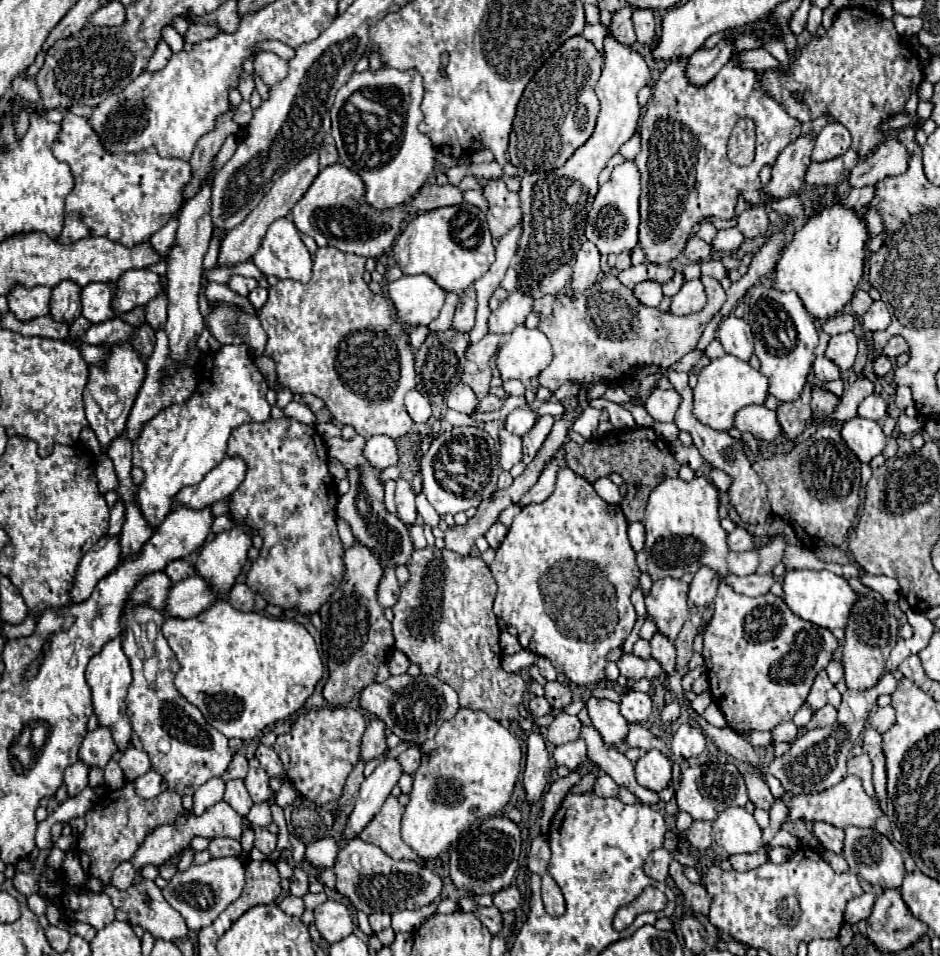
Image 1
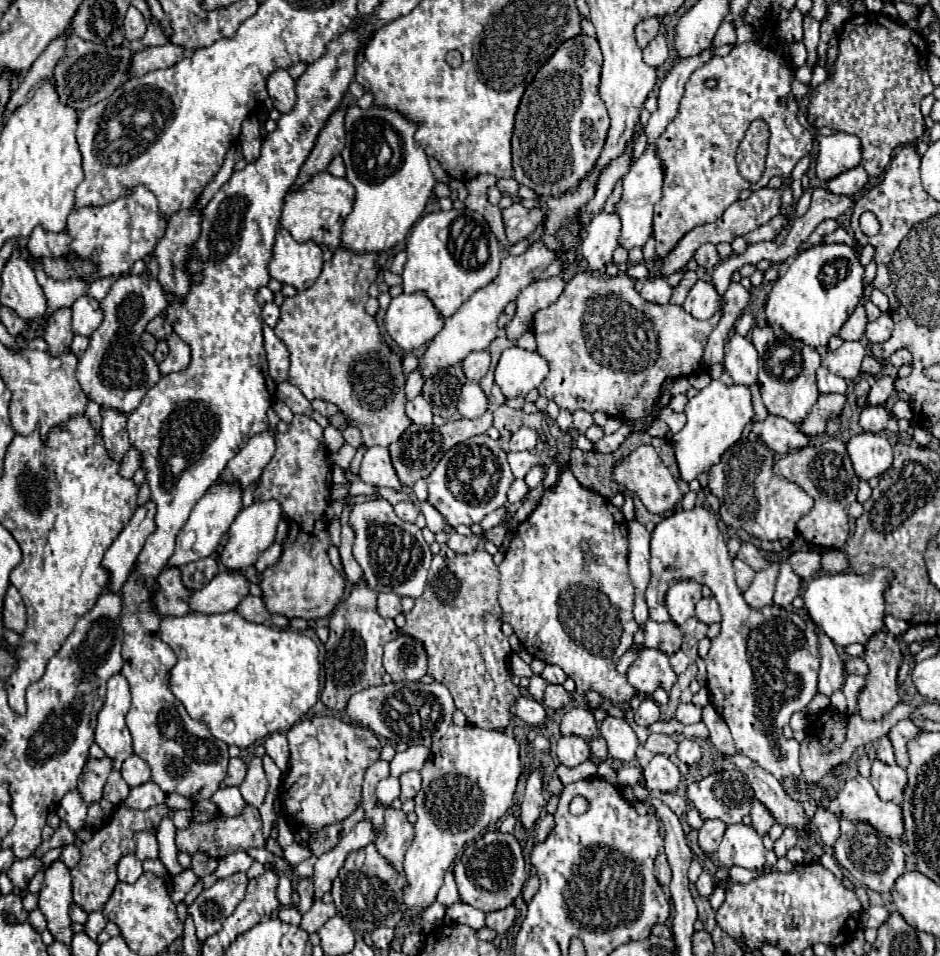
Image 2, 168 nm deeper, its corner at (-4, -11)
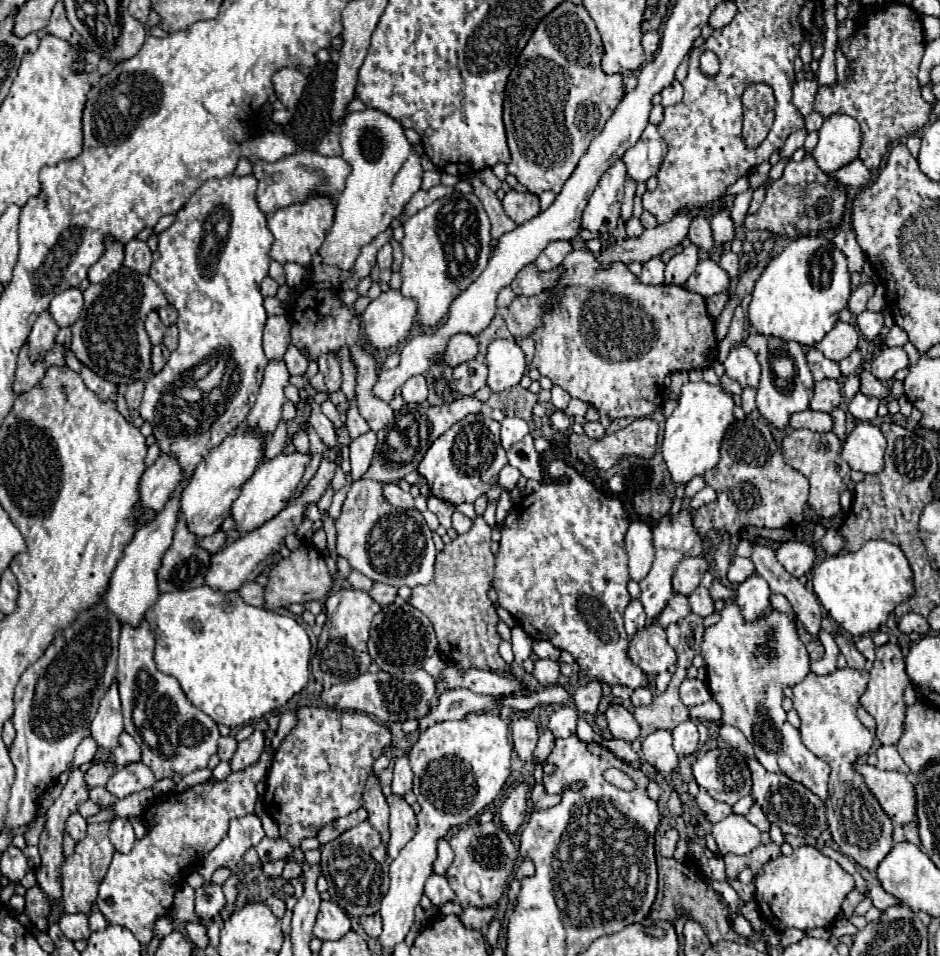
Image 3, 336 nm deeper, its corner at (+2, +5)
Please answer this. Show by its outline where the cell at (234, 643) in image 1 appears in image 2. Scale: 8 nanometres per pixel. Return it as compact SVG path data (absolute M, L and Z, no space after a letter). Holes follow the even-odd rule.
M224 612L224 614L186 614L186 616L180 616L180 618L174 618L174 616L168 616L168 618L162 618L162 624L160 624L160 638L174 650L174 654L178 656L178 662L176 666L170 670L170 690L174 692L174 696L184 704L186 712L194 718L194 720L200 720L200 722L208 722L208 728L212 732L212 736L216 736L218 740L226 742L226 744L234 744L238 748L248 748L252 744L258 744L262 742L268 734L272 732L284 732L284 730L290 730L318 700L318 692L320 692L320 662L318 662L318 646L316 642L306 636L302 632L297 632L291 629L284 630L284 628L278 628L276 626L267 626L266 624L254 624L254 622L248 622L244 618L238 616L238 612Z

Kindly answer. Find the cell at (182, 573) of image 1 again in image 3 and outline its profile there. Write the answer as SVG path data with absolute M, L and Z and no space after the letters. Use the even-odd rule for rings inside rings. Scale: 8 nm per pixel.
M222 530L214 532L212 536L206 536L206 538L200 538L200 540L198 540L198 544L200 544L202 548L206 548L208 552L212 552L212 554L216 554L216 552L224 546L224 542L226 542L226 534L224 534Z

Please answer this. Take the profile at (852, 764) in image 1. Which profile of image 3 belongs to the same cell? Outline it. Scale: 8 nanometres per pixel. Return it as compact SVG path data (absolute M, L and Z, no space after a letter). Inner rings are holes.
M880 746L876 754L878 754L878 764L876 764L878 770L896 770L904 774L910 772L910 768L906 768L904 760L898 756L896 746Z

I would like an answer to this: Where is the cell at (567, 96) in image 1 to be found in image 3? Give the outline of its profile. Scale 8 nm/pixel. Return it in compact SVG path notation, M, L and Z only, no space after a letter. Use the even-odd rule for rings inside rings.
M562 2L558 4L558 8L554 8L554 12L550 12L550 16L544 16L538 22L538 28L532 32L526 48L520 52L506 84L504 126L512 154L508 172L516 176L518 182L528 188L528 192L542 194L544 190L552 190L554 194L558 194L564 182L574 172L578 160L586 154L590 140L598 136L598 132L602 132L606 120L614 114L614 108L626 94L622 74L606 74L600 66L600 60L602 60L602 40L596 30L596 24L584 10L584 6L572 2ZM542 64L552 66L552 74L544 74Z

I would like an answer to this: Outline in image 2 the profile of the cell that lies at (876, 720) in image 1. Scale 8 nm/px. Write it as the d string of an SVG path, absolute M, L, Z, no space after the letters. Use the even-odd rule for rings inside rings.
M900 720L894 728L890 728L888 738L890 738L892 746L894 746L894 752L896 752L896 764L898 764L898 766L906 768L906 764L908 764L906 742L908 742L910 738L914 738L918 732L920 732L920 728L916 728L916 726L912 724L912 720Z

